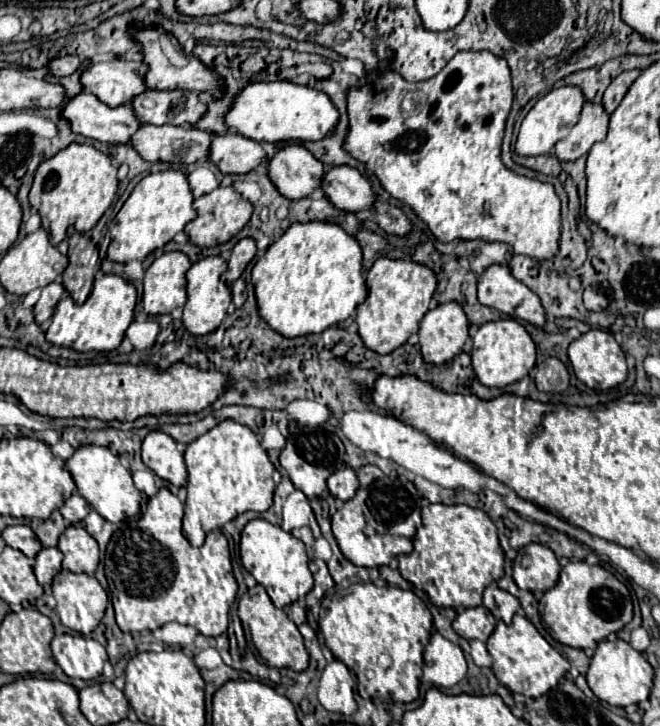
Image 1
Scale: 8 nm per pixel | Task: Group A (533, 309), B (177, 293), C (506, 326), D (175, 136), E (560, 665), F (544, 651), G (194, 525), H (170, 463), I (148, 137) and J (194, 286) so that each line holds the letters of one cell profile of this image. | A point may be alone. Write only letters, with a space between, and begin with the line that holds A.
A
B
C
D I
E F
G
H
J

